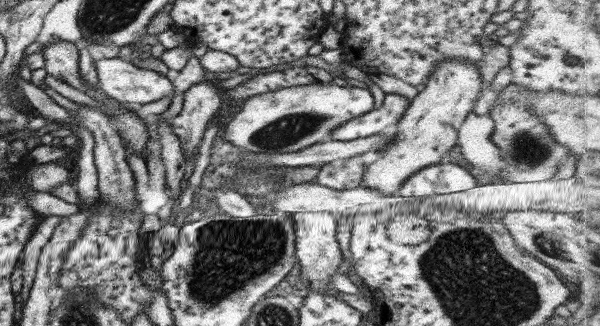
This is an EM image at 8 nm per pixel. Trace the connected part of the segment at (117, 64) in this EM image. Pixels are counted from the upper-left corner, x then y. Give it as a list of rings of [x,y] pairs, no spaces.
[[[121,58],[95,61],[98,88],[122,103],[152,103],[173,94],[171,80],[157,71],[140,69]]]

